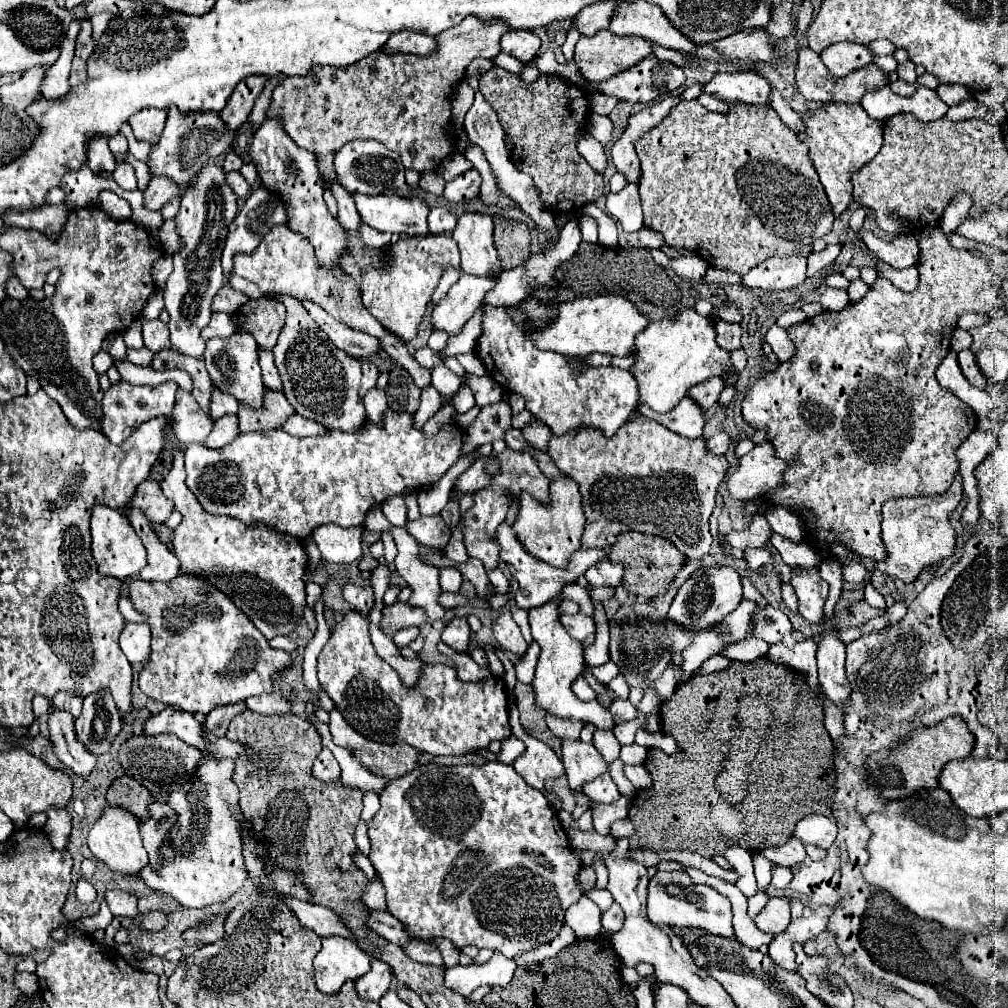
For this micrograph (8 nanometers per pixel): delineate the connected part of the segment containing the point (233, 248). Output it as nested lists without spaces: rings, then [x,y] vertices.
[[[266,186],[254,190],[242,206],[240,214],[230,224],[228,240],[222,252],[224,276],[230,276],[232,256],[236,252],[252,252],[272,226],[286,224],[286,220],[286,204],[282,204],[274,192],[270,192]]]

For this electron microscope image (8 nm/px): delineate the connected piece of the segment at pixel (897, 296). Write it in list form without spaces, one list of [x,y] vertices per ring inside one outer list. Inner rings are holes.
[[[940,226],[938,228],[922,228],[922,230],[914,232],[914,238],[918,240],[918,246],[920,246],[920,254],[918,254],[918,262],[916,262],[916,268],[920,274],[920,284],[918,284],[916,292],[904,292],[904,290],[896,288],[890,280],[886,280],[884,276],[878,276],[878,280],[870,286],[868,294],[862,300],[850,302],[840,312],[820,312],[814,318],[808,318],[800,324],[792,324],[788,328],[788,336],[796,346],[794,358],[780,364],[776,374],[766,374],[764,378],[760,378],[742,402],[744,420],[754,430],[764,428],[768,432],[768,438],[770,438],[774,450],[776,450],[776,456],[782,458],[784,462],[788,462],[788,468],[784,472],[784,480],[786,480],[784,488],[782,490],[770,490],[764,498],[772,504],[780,504],[786,508],[810,510],[814,514],[814,520],[812,520],[814,534],[808,534],[806,540],[810,540],[808,544],[812,544],[814,548],[826,550],[830,546],[830,542],[842,542],[854,554],[870,556],[876,562],[880,562],[886,556],[886,552],[882,548],[882,540],[880,540],[880,522],[882,522],[880,508],[882,508],[882,504],[886,500],[904,498],[904,496],[938,496],[938,494],[944,494],[948,490],[948,486],[952,484],[956,468],[958,468],[958,462],[954,458],[954,450],[968,438],[968,434],[972,430],[976,430],[978,420],[976,420],[974,410],[968,404],[964,404],[958,396],[954,396],[952,392],[942,390],[936,376],[934,376],[936,368],[940,366],[940,362],[950,352],[950,338],[954,336],[954,330],[958,328],[958,318],[964,312],[988,314],[990,310],[996,310],[996,308],[1002,310],[1006,304],[1002,288],[996,286],[998,276],[992,270],[992,266],[986,262],[986,258],[976,256],[966,248],[954,248]]]

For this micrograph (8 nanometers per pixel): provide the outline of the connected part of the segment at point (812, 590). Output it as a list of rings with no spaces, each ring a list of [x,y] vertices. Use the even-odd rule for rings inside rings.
[[[794,566],[790,584],[794,588],[794,594],[798,598],[798,612],[808,622],[820,622],[822,620],[822,608],[828,598],[828,584],[822,582],[818,568],[802,568]]]

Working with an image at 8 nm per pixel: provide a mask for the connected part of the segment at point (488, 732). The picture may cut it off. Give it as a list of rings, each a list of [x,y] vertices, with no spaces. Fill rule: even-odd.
[[[356,610],[344,614],[322,648],[318,680],[346,722],[380,744],[410,744],[430,756],[464,756],[488,748],[492,740],[510,736],[502,678],[462,682],[452,666],[424,664],[416,686],[408,688],[400,674],[376,654],[370,640],[370,620]]]

